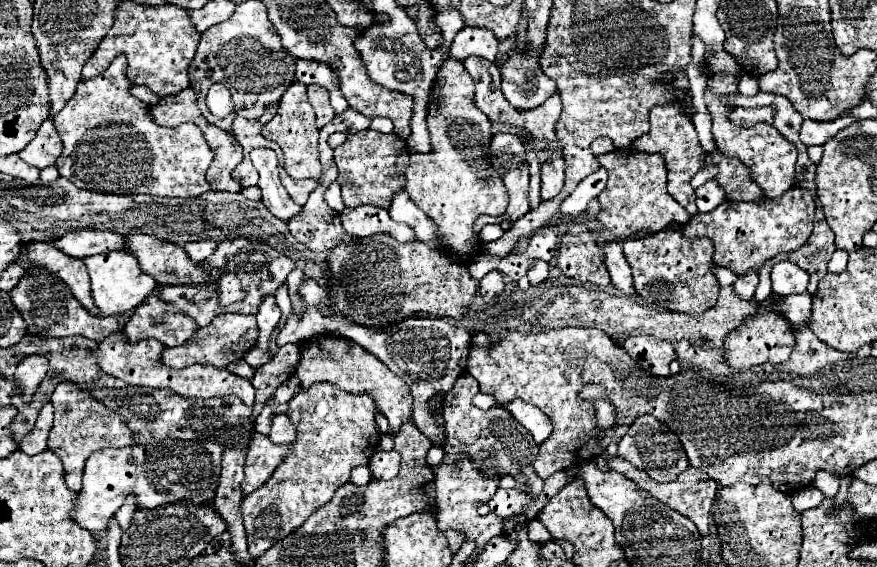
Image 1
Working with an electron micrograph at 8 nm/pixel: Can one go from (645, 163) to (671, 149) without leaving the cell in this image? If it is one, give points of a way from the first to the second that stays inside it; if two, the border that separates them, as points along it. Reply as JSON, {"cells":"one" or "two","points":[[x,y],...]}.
{"cells":"two","points":[[631,146],[646,153],[659,153],[664,156],[667,167],[668,193],[693,216]]}

